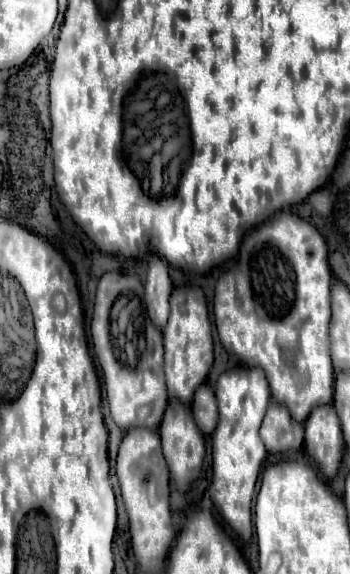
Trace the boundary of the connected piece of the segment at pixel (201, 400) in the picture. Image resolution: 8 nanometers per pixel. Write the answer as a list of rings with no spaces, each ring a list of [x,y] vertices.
[[[203,384],[197,390],[191,410],[193,410],[193,418],[197,418],[197,426],[201,426],[201,432],[209,436],[217,426],[217,402],[211,386]]]

